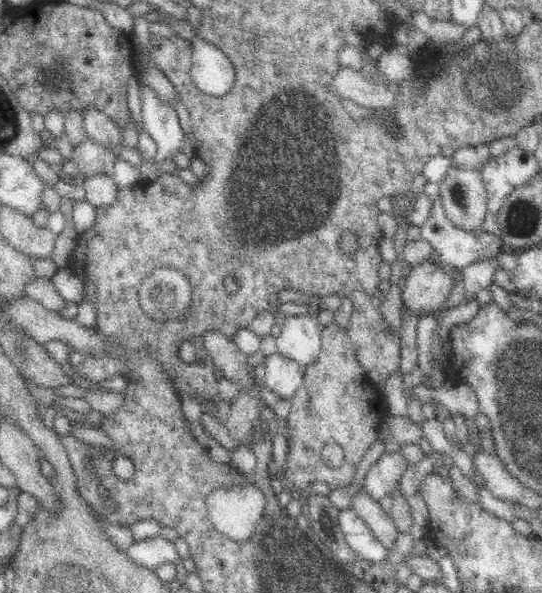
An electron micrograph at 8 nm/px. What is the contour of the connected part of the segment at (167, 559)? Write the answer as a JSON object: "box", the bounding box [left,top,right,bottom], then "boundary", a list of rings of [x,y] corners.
{"box":[126,536,179,571],"boundary":[[[158,536],[145,541],[134,541],[126,555],[135,568],[151,571],[163,563],[175,563],[179,558],[174,543]]]}

